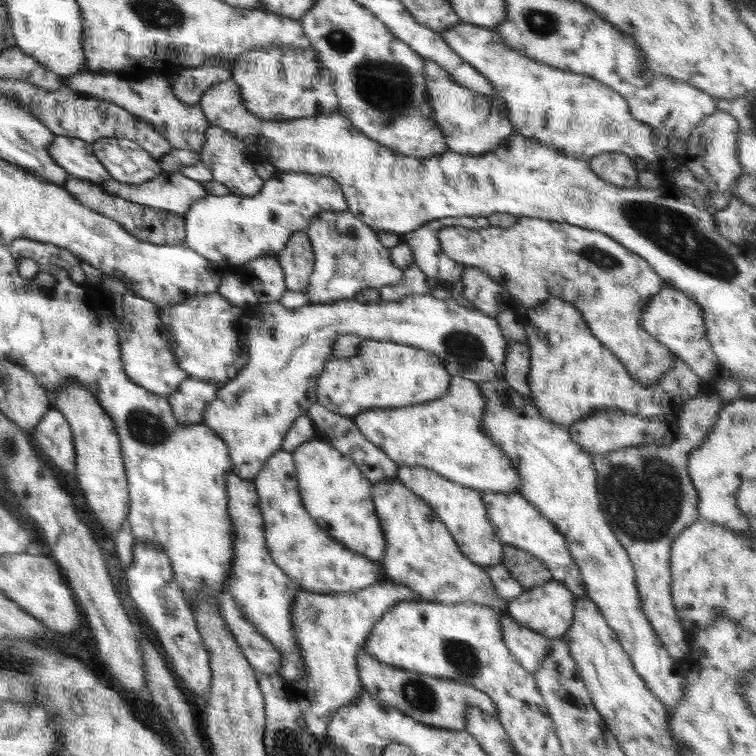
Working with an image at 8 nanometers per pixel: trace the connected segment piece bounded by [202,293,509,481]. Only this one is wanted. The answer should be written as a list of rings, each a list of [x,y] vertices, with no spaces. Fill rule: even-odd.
[[[410,294],[404,297],[400,301],[396,302],[384,302],[382,300],[378,303],[360,303],[355,298],[338,300],[336,303],[321,303],[316,305],[309,305],[300,309],[288,309],[282,307],[279,302],[276,304],[258,304],[258,310],[252,318],[247,322],[247,344],[249,359],[248,364],[245,364],[244,368],[238,372],[238,375],[230,380],[223,387],[218,388],[218,394],[216,398],[208,404],[205,410],[205,414],[202,416],[202,424],[212,428],[220,436],[221,440],[227,445],[230,453],[230,459],[232,459],[231,472],[246,480],[253,480],[258,476],[258,472],[262,470],[264,462],[272,456],[272,454],[279,452],[282,449],[284,438],[291,424],[299,417],[307,414],[308,409],[317,402],[316,394],[316,382],[318,377],[324,371],[326,360],[332,355],[332,347],[336,338],[344,334],[352,334],[358,336],[363,341],[389,341],[397,344],[406,344],[410,347],[415,347],[424,351],[433,352],[436,356],[443,359],[445,368],[451,376],[458,376],[466,380],[473,381],[474,383],[489,382],[494,380],[503,379],[505,376],[504,360],[506,360],[506,351],[509,344],[504,339],[500,326],[496,323],[495,318],[484,315],[484,312],[476,308],[468,308],[464,304],[458,304],[455,299],[438,299],[431,294]]]

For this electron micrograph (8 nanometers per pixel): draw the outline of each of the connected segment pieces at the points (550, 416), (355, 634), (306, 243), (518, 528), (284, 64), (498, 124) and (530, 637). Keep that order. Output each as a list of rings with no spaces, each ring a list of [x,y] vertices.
[[[564,299],[544,300],[529,310],[532,318],[539,325],[536,328],[526,327],[525,330],[530,348],[528,387],[532,394],[531,402],[538,407],[544,418],[553,423],[565,427],[570,426],[582,417],[604,407],[616,407],[644,417],[663,414],[678,416],[683,411],[683,403],[698,394],[698,376],[682,358],[676,356],[674,356],[674,367],[666,372],[656,384],[648,386],[635,382],[626,368],[620,364],[618,357],[592,335],[578,310]]]
[[[386,580],[353,593],[298,592],[292,604],[292,627],[304,661],[304,678],[296,684],[299,694],[296,702],[308,730],[319,741],[327,740],[328,723],[336,710],[360,697],[363,686],[359,679],[356,658],[374,624],[394,604],[420,601],[420,593],[412,591],[408,586]]]
[[[294,232],[276,257],[284,271],[286,288],[306,292],[315,262],[308,235],[305,232]]]
[[[483,492],[482,500],[494,532],[504,545],[512,545],[530,552],[540,558],[550,571],[553,580],[564,584],[574,596],[586,598],[587,592],[580,574],[580,567],[570,556],[564,535],[552,526],[552,521],[538,512],[538,507],[529,503],[520,493],[514,492]]]
[[[280,45],[246,51],[236,57],[230,71],[231,78],[240,89],[245,108],[262,121],[287,121],[330,115],[337,113],[339,108],[332,74],[318,59],[311,46],[302,49]]]
[[[425,59],[424,74],[434,120],[444,133],[448,149],[463,155],[482,155],[508,142],[516,132],[502,97],[490,97],[456,83],[446,69],[432,60]]]
[[[505,612],[500,619],[504,644],[520,666],[533,673],[540,668],[546,655],[550,655],[550,639],[522,626]]]

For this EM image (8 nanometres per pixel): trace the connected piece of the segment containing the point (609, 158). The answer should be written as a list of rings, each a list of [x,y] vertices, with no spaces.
[[[622,153],[600,154],[588,161],[592,172],[602,180],[619,187],[640,187],[639,172],[629,156]]]

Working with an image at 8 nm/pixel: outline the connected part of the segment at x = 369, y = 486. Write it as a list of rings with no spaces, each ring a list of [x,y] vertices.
[[[313,439],[292,452],[302,504],[308,514],[336,542],[378,561],[386,552],[386,539],[380,527],[374,501],[373,484],[364,477],[350,457],[326,442]]]

